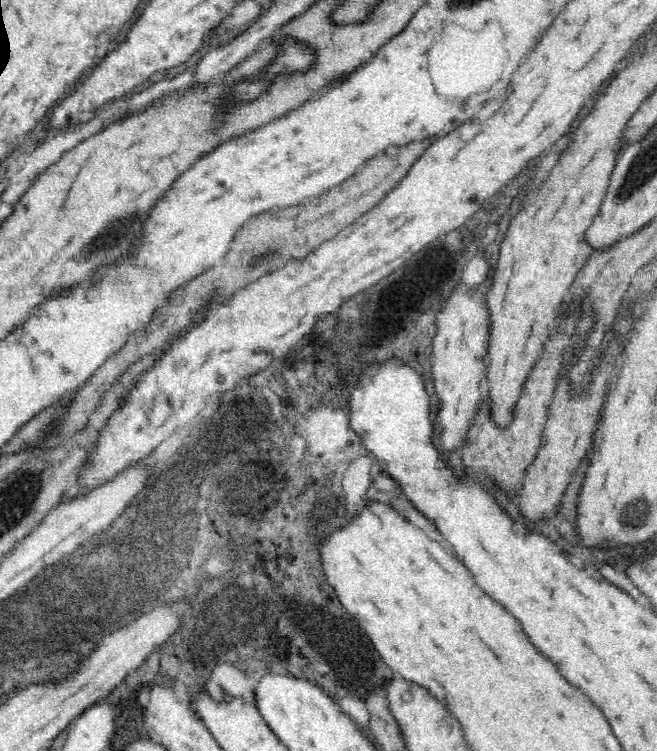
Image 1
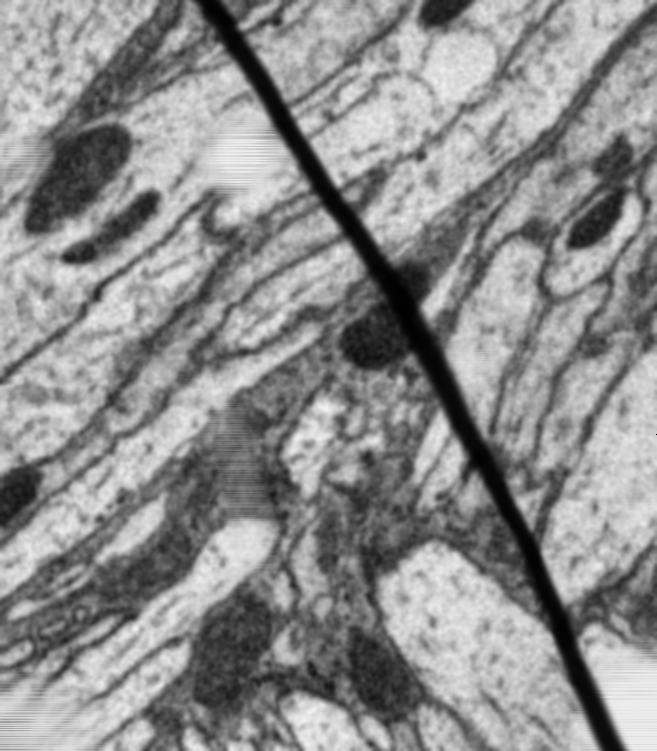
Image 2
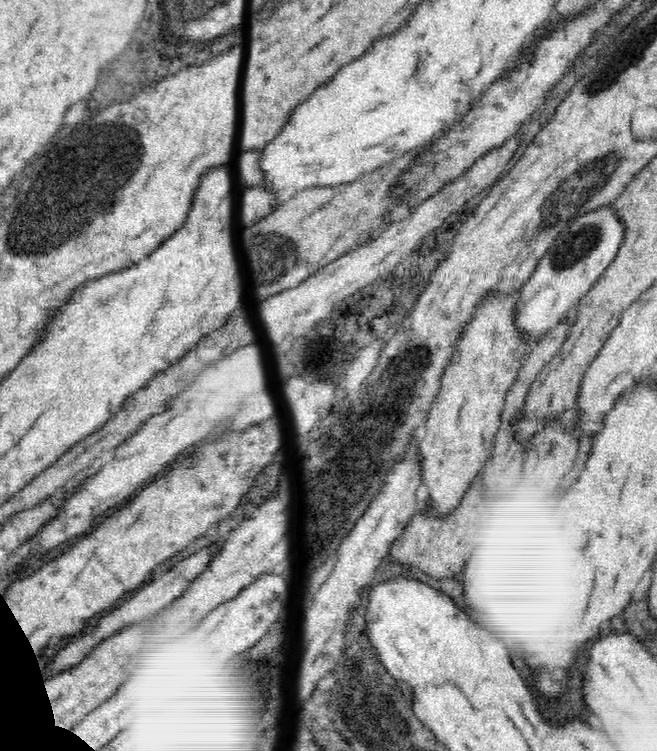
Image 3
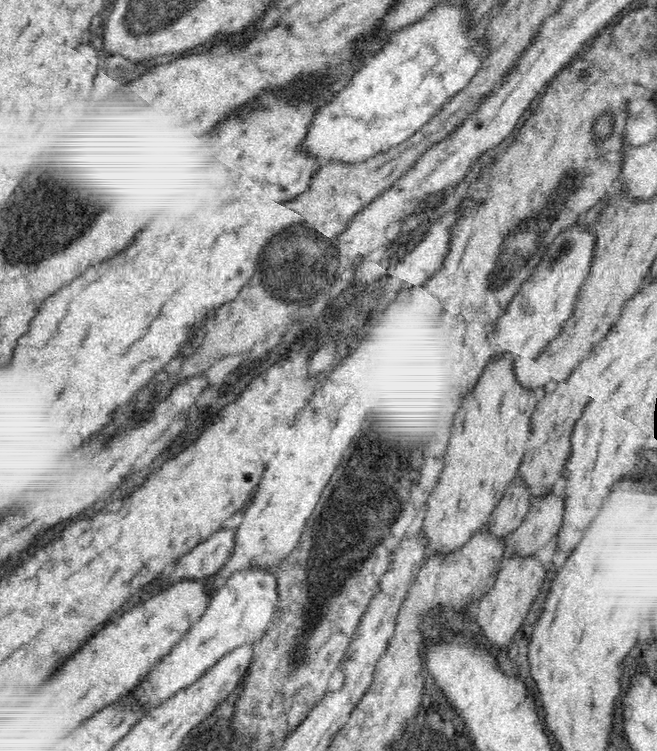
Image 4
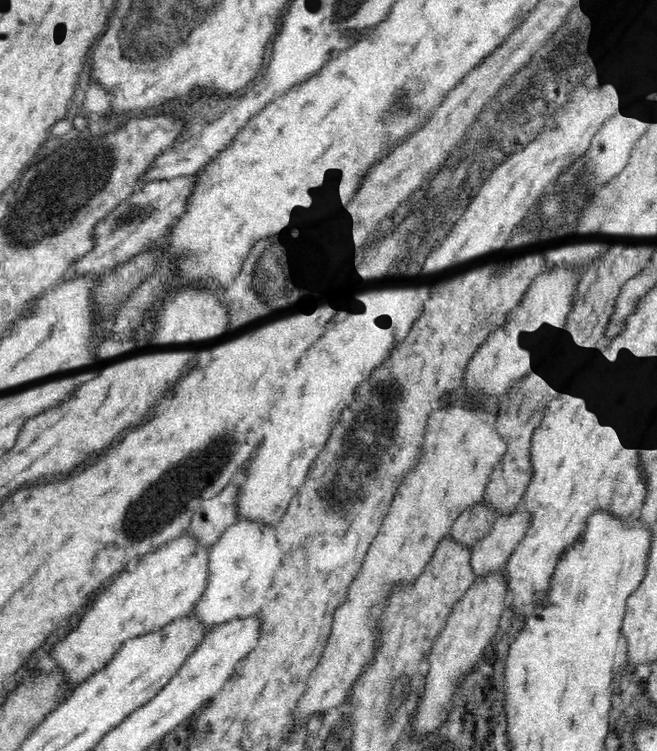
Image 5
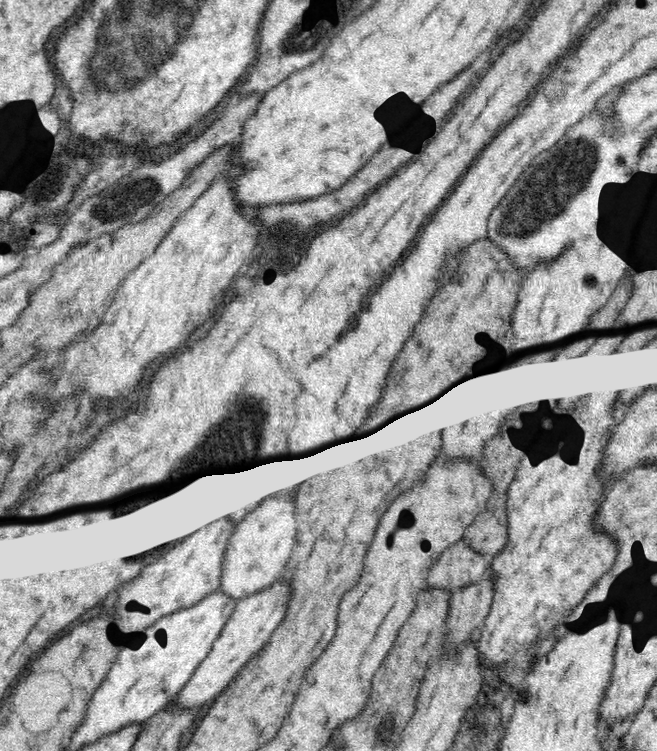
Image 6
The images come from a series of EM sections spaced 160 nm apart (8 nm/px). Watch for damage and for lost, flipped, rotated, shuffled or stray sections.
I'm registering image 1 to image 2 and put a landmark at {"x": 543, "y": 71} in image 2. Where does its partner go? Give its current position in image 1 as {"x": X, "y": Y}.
{"x": 554, "y": 65}

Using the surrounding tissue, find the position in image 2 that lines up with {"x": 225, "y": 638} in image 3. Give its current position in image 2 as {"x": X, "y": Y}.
{"x": 208, "y": 634}

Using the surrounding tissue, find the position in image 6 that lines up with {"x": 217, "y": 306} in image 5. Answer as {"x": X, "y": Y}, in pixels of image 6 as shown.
{"x": 210, "y": 276}

